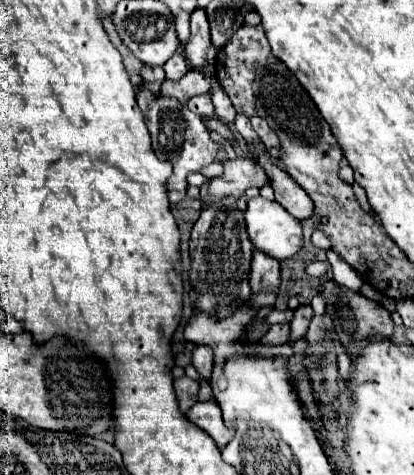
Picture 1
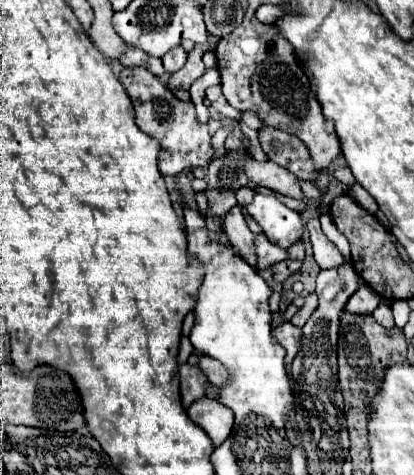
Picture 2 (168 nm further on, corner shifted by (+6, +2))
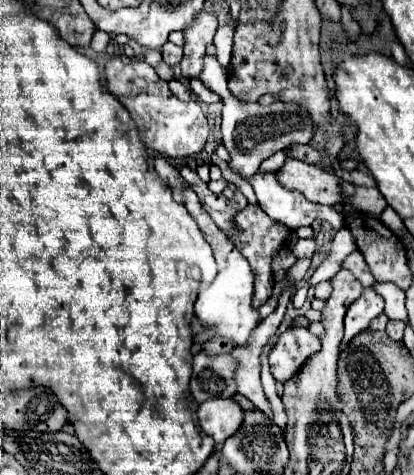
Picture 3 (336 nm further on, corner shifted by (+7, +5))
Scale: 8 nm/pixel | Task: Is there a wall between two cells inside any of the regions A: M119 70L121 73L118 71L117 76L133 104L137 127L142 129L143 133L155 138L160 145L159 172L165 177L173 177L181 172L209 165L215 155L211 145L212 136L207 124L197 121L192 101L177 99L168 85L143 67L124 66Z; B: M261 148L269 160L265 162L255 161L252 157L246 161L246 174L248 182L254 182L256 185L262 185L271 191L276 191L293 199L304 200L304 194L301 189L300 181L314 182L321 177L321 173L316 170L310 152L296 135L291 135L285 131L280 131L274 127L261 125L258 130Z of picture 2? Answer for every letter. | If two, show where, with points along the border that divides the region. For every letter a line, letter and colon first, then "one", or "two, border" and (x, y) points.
A: one
B: two, border (269, 160), (285, 166), (300, 180)

